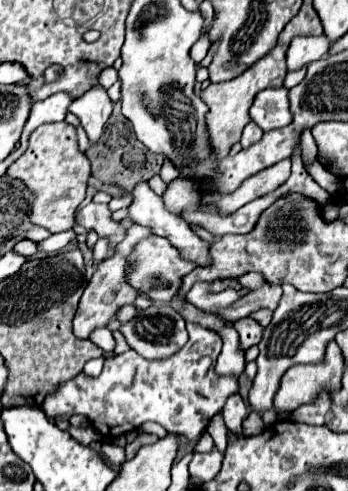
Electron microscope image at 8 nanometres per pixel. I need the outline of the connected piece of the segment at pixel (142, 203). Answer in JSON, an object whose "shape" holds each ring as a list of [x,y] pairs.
{"shape":[[[140,182],[140,184],[134,188],[132,194],[134,194],[134,202],[132,202],[132,206],[128,208],[132,222],[142,224],[142,226],[148,226],[148,228],[152,230],[152,234],[156,234],[156,236],[168,238],[170,244],[180,252],[180,256],[182,256],[184,260],[190,260],[190,262],[194,262],[196,266],[210,266],[210,264],[212,264],[212,258],[210,258],[210,254],[208,254],[210,244],[206,244],[204,240],[200,240],[180,216],[174,216],[172,212],[168,212],[168,210],[164,208],[162,198],[160,198],[158,194],[154,194],[146,182]]]}

